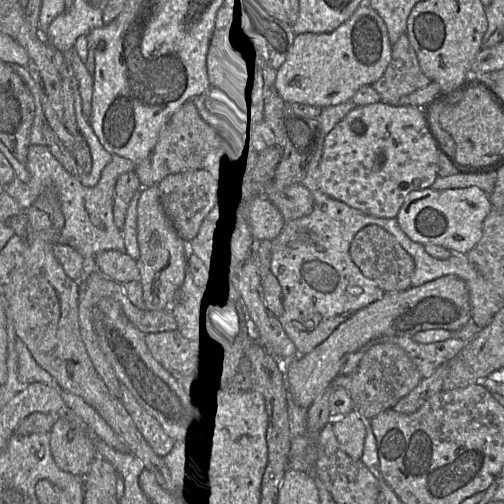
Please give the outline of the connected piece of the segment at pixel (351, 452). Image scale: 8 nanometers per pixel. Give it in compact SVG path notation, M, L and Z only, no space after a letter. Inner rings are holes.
M356 411L340 417L333 418L332 431L342 450L354 460L361 460L370 421L364 419Z

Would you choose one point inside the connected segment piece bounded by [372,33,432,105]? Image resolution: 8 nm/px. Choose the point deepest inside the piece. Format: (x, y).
(403, 75)

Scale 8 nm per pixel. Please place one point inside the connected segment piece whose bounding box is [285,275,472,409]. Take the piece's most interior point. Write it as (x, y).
(444, 303)

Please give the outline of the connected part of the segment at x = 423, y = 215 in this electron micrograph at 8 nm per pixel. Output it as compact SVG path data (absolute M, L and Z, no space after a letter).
M430 187L411 191L396 219L400 228L414 242L436 244L450 250L452 254L467 254L480 240L484 220L491 209L488 194L478 187L446 190Z

